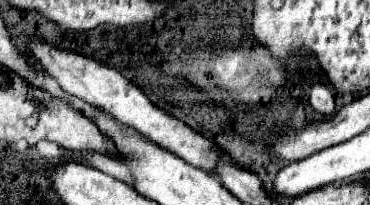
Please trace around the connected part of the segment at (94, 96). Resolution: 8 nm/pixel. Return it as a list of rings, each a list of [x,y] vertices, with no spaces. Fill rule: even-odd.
[[[40,40],[30,42],[30,48],[32,48],[32,54],[42,62],[46,72],[58,82],[58,86],[68,96],[84,100],[86,104],[90,104],[94,108],[100,108],[102,112],[116,118],[120,124],[140,132],[144,138],[150,138],[154,144],[160,144],[160,148],[168,148],[168,152],[176,152],[176,156],[180,156],[184,162],[188,162],[196,168],[202,168],[202,170],[210,172],[212,176],[216,174],[216,164],[220,162],[224,152],[212,140],[204,138],[202,134],[198,134],[190,126],[186,126],[184,122],[180,122],[180,120],[168,116],[166,112],[162,112],[160,108],[156,108],[142,94],[142,90],[138,90],[134,84],[130,84],[122,74],[118,74],[116,70],[112,70],[108,66],[102,66],[100,62],[96,62],[92,58],[84,58],[74,52],[58,50]]]

